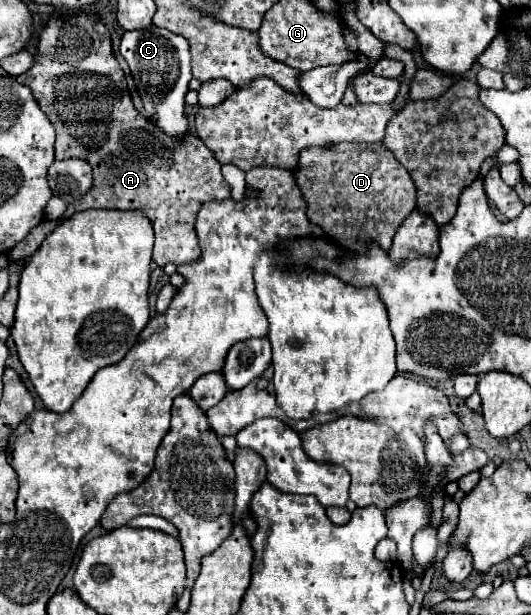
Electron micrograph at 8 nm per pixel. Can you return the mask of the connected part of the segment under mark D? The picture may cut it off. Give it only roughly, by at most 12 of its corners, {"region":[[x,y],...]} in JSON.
{"region":[[382,143],[304,149],[308,219],[338,245],[388,251],[416,207]]}

